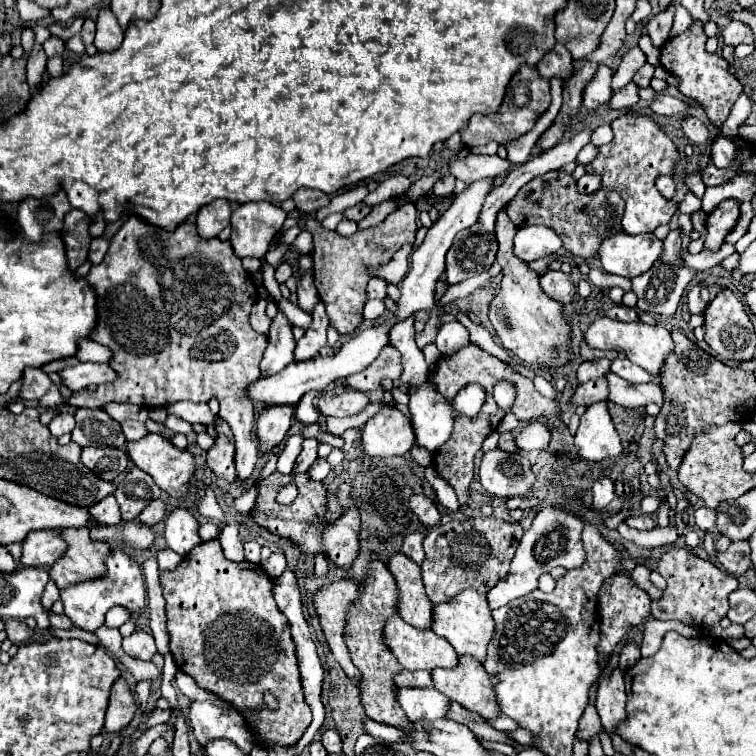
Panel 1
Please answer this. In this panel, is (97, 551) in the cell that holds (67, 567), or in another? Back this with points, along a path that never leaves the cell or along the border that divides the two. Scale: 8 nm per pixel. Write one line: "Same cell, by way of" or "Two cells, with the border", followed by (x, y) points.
Same cell, by way of (89, 571)

